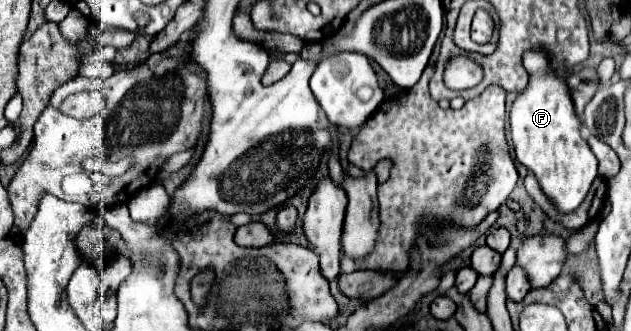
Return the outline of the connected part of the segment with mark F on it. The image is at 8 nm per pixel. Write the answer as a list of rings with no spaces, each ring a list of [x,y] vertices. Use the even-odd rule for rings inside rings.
[[[529,50],[523,56],[523,66],[527,68],[531,82],[527,86],[527,90],[523,90],[517,100],[511,106],[509,112],[509,120],[511,120],[511,140],[513,140],[513,148],[515,148],[515,156],[517,160],[535,174],[543,194],[553,202],[553,206],[559,212],[573,212],[579,208],[579,204],[585,200],[591,182],[597,178],[597,158],[591,152],[589,144],[579,136],[579,118],[575,116],[573,110],[573,102],[569,96],[569,88],[565,84],[565,80],[561,80],[549,66],[549,58],[545,52],[541,50]]]

